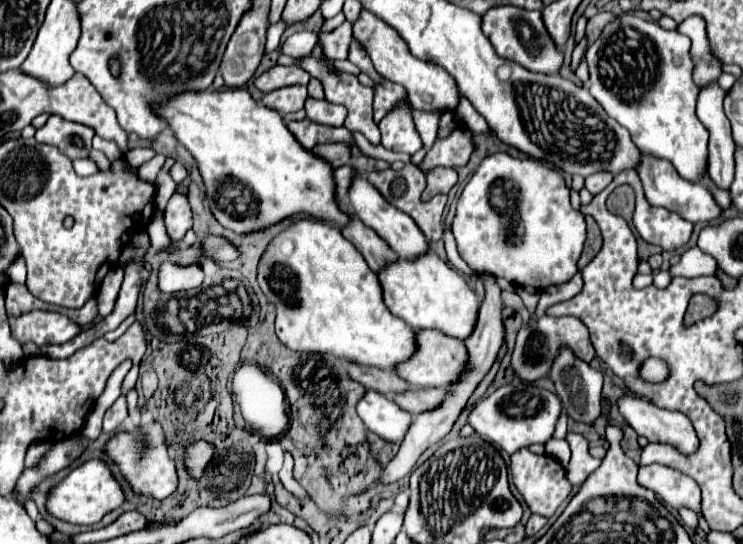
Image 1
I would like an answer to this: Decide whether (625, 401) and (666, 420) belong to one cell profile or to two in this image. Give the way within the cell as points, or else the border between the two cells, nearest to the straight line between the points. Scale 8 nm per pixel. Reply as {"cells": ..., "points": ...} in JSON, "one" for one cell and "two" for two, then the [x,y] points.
{"cells":"one","points":[[666,419]]}

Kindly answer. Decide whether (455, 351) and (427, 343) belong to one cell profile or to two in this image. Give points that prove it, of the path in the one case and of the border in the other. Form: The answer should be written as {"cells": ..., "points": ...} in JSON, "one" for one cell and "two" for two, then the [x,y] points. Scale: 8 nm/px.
{"cells":"one","points":[[441,342]]}

